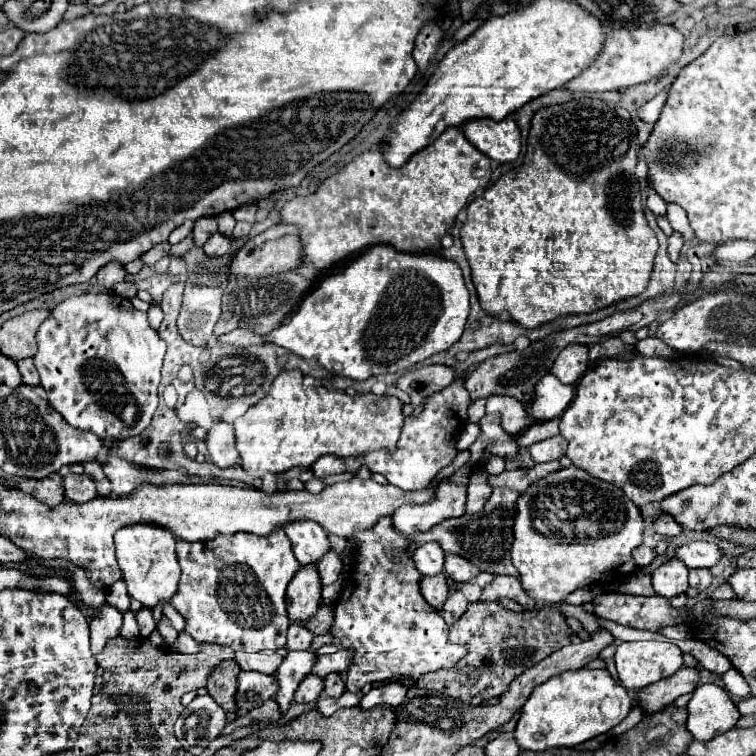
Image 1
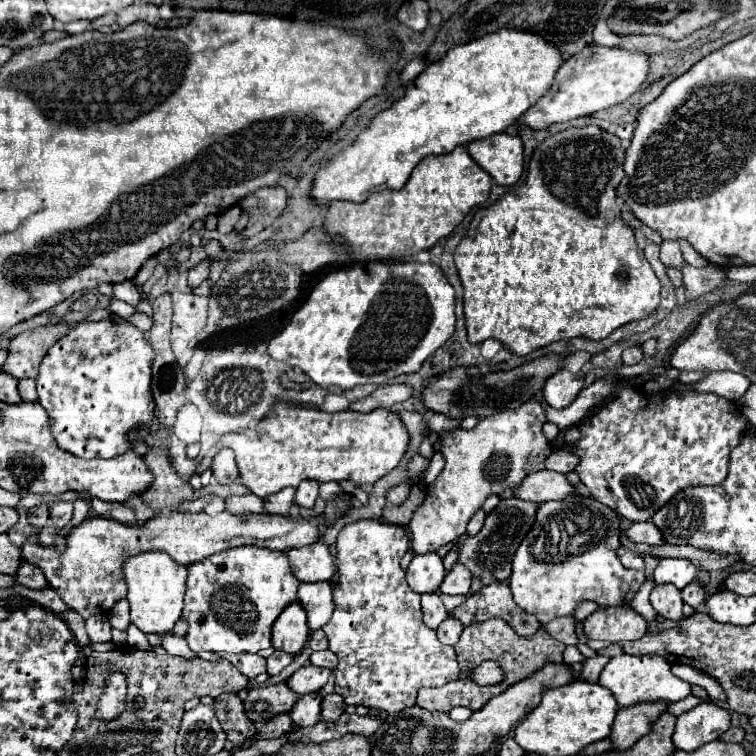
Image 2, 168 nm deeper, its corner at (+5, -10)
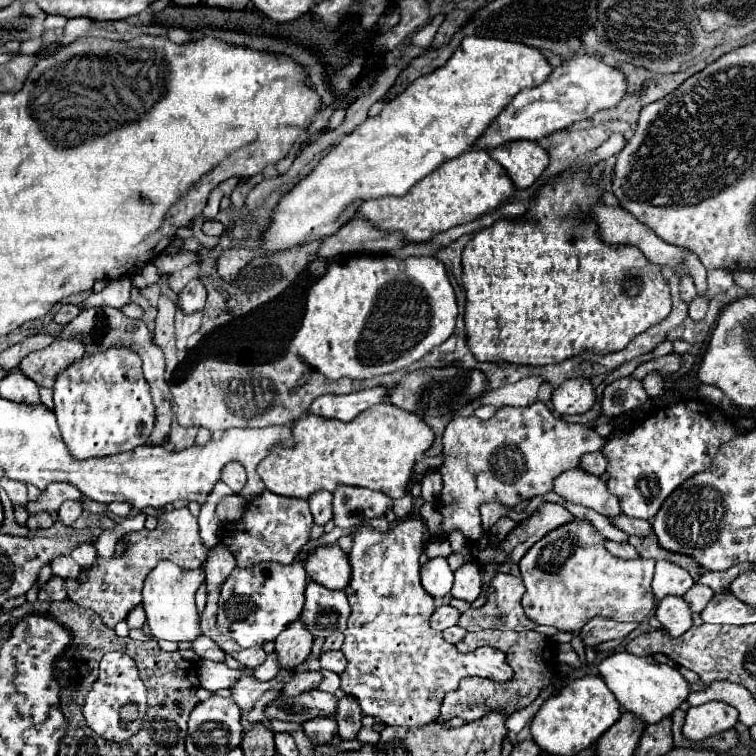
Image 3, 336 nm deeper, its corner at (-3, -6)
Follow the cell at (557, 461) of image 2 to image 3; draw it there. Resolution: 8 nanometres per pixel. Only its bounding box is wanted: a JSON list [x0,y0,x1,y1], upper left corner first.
[578,452,606,476]

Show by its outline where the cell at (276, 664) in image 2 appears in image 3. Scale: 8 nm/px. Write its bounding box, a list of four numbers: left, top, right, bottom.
[254,652,280,680]

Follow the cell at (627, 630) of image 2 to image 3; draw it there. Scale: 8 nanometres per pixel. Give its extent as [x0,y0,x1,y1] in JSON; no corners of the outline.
[580,618,638,646]

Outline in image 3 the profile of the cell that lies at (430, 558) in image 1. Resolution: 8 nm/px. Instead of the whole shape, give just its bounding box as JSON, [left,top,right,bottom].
[420,556,454,598]

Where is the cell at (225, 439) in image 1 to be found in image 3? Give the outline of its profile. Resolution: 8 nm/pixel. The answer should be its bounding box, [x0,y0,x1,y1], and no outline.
[222,462,246,492]

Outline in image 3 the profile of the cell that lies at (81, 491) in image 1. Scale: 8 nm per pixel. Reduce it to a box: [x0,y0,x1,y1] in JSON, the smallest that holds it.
[58,500,82,526]

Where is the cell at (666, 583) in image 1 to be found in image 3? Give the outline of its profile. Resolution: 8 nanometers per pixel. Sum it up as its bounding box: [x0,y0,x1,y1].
[656,596,692,638]

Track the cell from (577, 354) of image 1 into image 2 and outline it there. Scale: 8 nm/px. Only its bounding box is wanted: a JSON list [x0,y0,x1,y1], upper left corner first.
[544,370,584,410]

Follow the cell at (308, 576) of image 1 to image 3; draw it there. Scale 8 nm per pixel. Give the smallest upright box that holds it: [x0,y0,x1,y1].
[274,620,314,668]

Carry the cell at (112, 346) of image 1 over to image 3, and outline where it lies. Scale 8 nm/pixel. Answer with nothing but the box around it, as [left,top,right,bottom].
[54,346,156,458]

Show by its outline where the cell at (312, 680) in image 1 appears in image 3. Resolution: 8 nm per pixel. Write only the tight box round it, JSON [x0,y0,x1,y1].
[304,716,336,744]

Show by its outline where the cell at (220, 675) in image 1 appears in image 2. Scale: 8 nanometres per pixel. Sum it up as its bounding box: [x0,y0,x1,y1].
[214,694,258,748]

